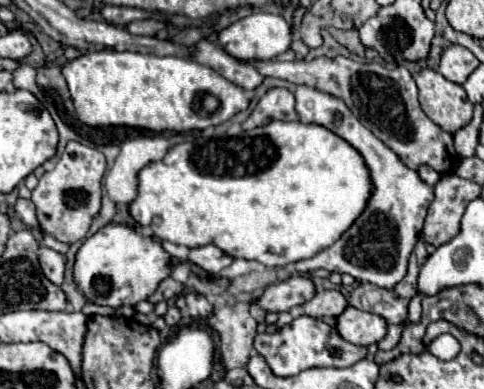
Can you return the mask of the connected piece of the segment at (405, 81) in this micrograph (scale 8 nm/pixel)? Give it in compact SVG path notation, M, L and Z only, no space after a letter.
M344 56L294 62L254 60L250 64L262 76L288 80L292 84L306 84L322 92L328 92L336 98L342 98L346 106L352 110L352 114L412 170L418 170L420 164L428 164L434 170L446 170L444 174L450 174L450 170L454 170L460 162L460 158L456 158L452 136L446 134L422 112L418 104L416 82L404 66L390 70L376 62L362 64Z

